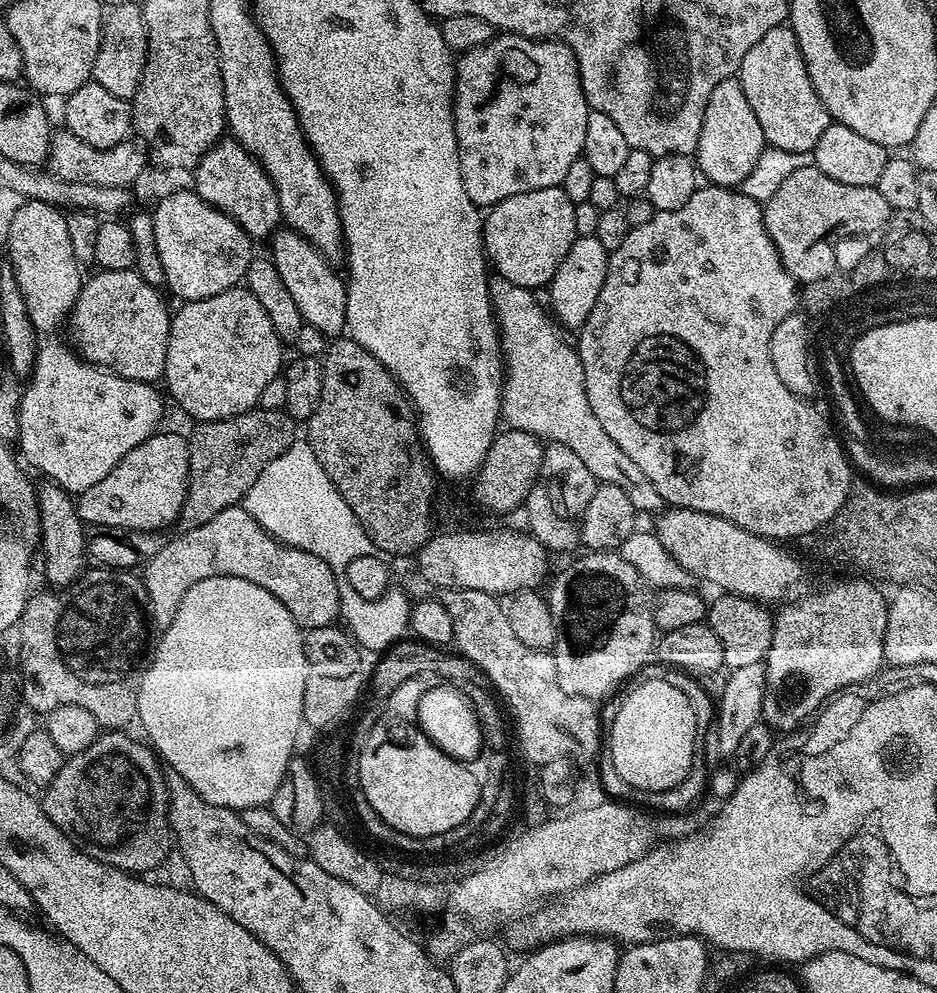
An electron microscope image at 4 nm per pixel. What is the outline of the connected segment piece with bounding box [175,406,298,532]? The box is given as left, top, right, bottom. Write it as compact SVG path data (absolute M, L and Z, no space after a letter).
M259 406L225 420L206 420L195 427L192 436L187 437L190 450L188 489L180 517L175 522L180 532L194 530L210 522L214 514L237 507L250 486L258 482L258 474L262 474L264 467L281 456L298 436L297 421L287 411Z

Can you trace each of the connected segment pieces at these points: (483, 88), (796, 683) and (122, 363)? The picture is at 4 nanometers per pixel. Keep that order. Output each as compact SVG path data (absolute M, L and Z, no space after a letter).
M496 34L482 46L472 48L469 52L459 53L456 60L456 95L452 106L454 122L456 123L456 137L458 138L458 154L460 155L460 169L462 182L466 186L466 194L481 209L487 210L493 204L502 202L514 194L526 194L530 190L546 190L561 187L570 171L570 165L584 155L586 142L586 122L588 121L588 98L582 90L578 62L570 50L555 38L533 38L531 36L517 36L515 34Z
M836 580L833 584L826 585L821 592L814 593L809 600L802 601L793 610L792 625L789 626L788 632L780 632L780 630L773 631L772 641L768 647L766 657L766 686L768 687L768 691L764 697L764 710L762 713L768 727L780 734L791 733L793 730L796 730L792 728L798 727L804 719L807 721L809 718L815 717L820 709L824 707L825 703L833 699L837 694L843 693L853 686L864 686L860 684L866 683L871 676L879 674L880 667L885 667L886 664L884 657L884 635L886 634L886 626L888 625L888 605L889 601L886 599L886 596L884 600L883 594L868 580Z
M132 268L96 270L93 273L89 280L87 277L81 283L80 293L66 321L66 328L72 331L71 343L88 363L96 364L99 368L117 372L127 380L159 381L164 375L168 335L172 325L170 308L168 312L163 298L160 297L161 289L144 281Z

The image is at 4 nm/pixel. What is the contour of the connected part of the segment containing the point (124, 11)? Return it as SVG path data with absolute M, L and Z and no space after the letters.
M125 2L107 9L104 33L98 46L98 58L94 58L92 80L98 86L110 90L114 98L131 101L140 89L142 70L148 53L148 23L144 21L144 9L139 3Z

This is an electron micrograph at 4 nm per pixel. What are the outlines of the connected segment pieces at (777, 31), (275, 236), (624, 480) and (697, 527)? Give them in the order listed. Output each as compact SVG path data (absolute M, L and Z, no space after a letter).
M790 26L766 30L754 46L750 46L738 73L742 94L762 126L765 141L778 150L811 152L818 138L826 134L828 125L833 123L832 115L826 110L812 82L798 38Z
M281 226L272 233L272 264L276 267L279 287L296 303L303 323L314 326L327 338L336 338L345 331L346 294L345 281L335 272L333 265L295 228Z
M496 278L490 283L490 294L500 330L500 351L504 354L503 423L509 429L528 431L544 442L570 446L597 482L613 484L625 496L623 499L636 507L637 513L659 513L665 507L664 500L654 490L650 478L634 466L602 426L598 413L592 409L580 353L560 337L557 321L546 308L544 313L543 306L536 301L537 293Z
M672 506L661 511L658 519L660 521L654 525L654 531L662 546L666 546L666 550L670 550L670 554L674 554L674 558L678 558L678 562L682 562L682 566L686 566L693 577L700 579L701 576L702 579L717 584L725 593L745 596L757 602L780 600L804 576L804 568L800 565L801 557L795 551L787 552L783 543L768 540L764 536L755 536L750 530L721 516Z

